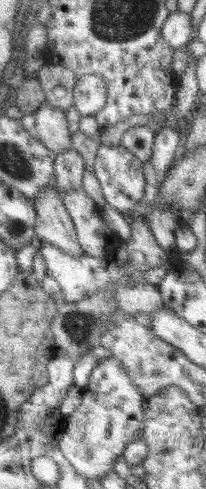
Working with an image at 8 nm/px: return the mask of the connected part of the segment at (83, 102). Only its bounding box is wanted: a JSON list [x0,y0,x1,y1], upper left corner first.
[74,75,106,116]

